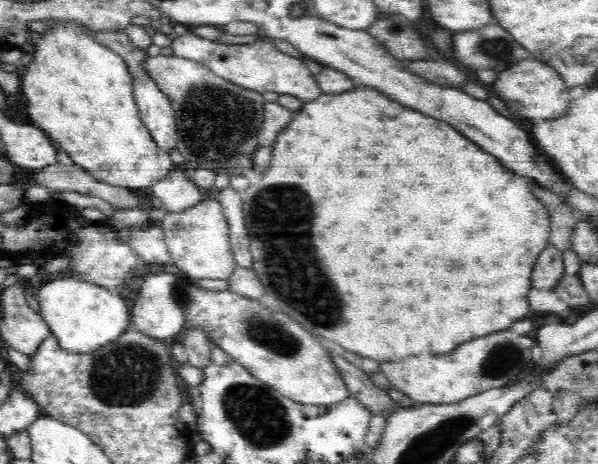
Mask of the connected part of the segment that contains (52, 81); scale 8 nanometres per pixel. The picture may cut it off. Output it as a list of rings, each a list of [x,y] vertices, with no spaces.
[[[50,21],[51,28],[41,34],[36,34],[34,42],[29,46],[33,50],[33,59],[23,68],[20,76],[20,87],[27,98],[28,115],[32,120],[32,124],[45,131],[45,134],[59,147],[61,147],[69,155],[73,162],[89,173],[93,178],[125,189],[146,189],[152,187],[156,182],[163,180],[169,176],[169,172],[173,170],[173,160],[169,157],[169,153],[162,148],[158,148],[158,144],[152,139],[149,129],[143,124],[140,119],[138,106],[136,105],[133,94],[133,77],[129,73],[128,66],[125,61],[111,49],[103,44],[96,42],[85,25],[79,25],[77,21]]]

